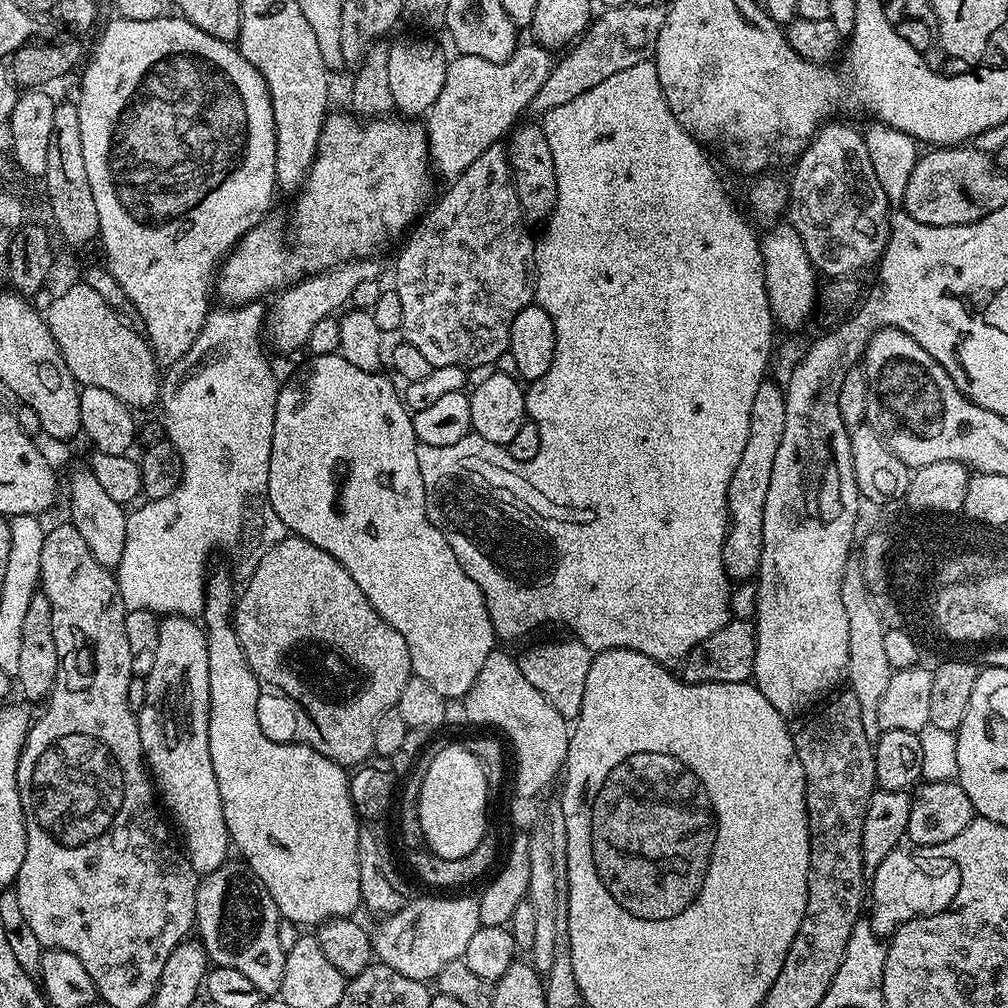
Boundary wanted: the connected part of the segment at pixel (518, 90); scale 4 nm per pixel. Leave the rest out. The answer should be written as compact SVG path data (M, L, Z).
M521 43L506 62L486 62L486 58L457 55L449 59L442 94L426 113L428 155L436 168L451 182L461 176L490 146L501 143L525 115L528 103L538 94L554 63L549 49L535 43Z

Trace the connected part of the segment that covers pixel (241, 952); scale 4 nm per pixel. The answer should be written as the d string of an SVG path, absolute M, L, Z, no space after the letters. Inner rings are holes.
M226 862L218 866L196 885L196 923L198 939L216 966L242 970L265 997L272 998L280 991L284 973L284 951L278 944L278 924L282 919L274 898L262 886L248 865Z

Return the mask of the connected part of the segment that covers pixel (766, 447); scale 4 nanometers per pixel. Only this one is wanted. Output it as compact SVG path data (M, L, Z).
M765 382L758 386L758 394L754 394L754 406L750 406L750 434L746 438L746 446L742 450L742 458L738 458L738 470L730 478L728 487L728 536L724 539L724 568L733 581L751 581L759 573L760 559L762 558L762 514L766 510L766 490L770 490L770 473L774 471L774 458L778 455L778 446L782 446L782 434L786 431L786 402L784 388L781 385Z

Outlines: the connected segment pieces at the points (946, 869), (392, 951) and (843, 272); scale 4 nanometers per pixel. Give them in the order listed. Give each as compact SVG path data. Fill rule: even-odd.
M896 845L873 869L870 878L870 923L874 934L881 938L890 938L902 925L917 916L933 916L948 911L959 897L960 888L961 871L956 862L941 856L924 856L920 862L903 845Z
M428 894L421 900L409 899L402 910L391 913L376 932L371 933L372 950L375 959L381 964L406 974L406 978L435 981L436 976L450 962L461 959L470 943L470 938L480 929L478 903L464 894L456 894L453 900L447 900L444 894Z
M828 122L821 127L808 148L795 161L791 169L790 199L786 205L792 229L800 233L806 246L806 254L817 273L828 278L848 278L852 272L860 272L879 261L886 250L889 237L889 204L877 175L874 174L873 163L870 162L869 151L861 129L851 128L848 124Z

